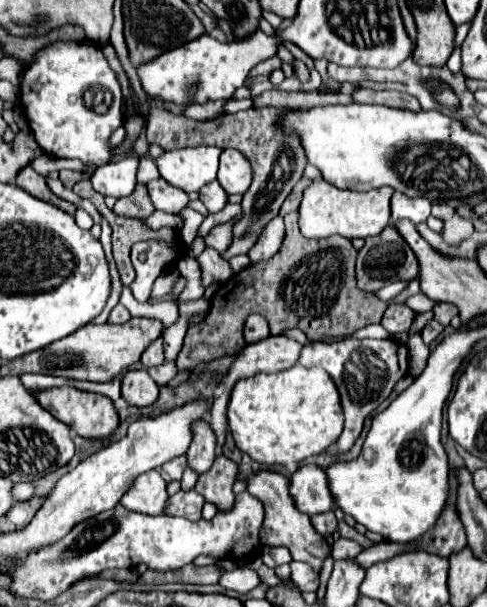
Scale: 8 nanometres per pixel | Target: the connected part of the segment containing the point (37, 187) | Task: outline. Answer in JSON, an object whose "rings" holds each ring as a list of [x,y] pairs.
{"rings":[[[30,164],[24,166],[24,168],[18,172],[16,184],[18,184],[22,190],[26,190],[28,194],[32,194],[32,196],[36,196],[36,198],[40,198],[40,200],[44,200],[44,202],[50,202],[50,204],[62,208],[62,210],[68,212],[70,216],[76,214],[76,206],[70,204],[70,202],[66,202],[66,200],[60,200],[58,196],[54,196],[54,194],[50,192],[50,188],[46,186],[44,176],[40,176]]]}

